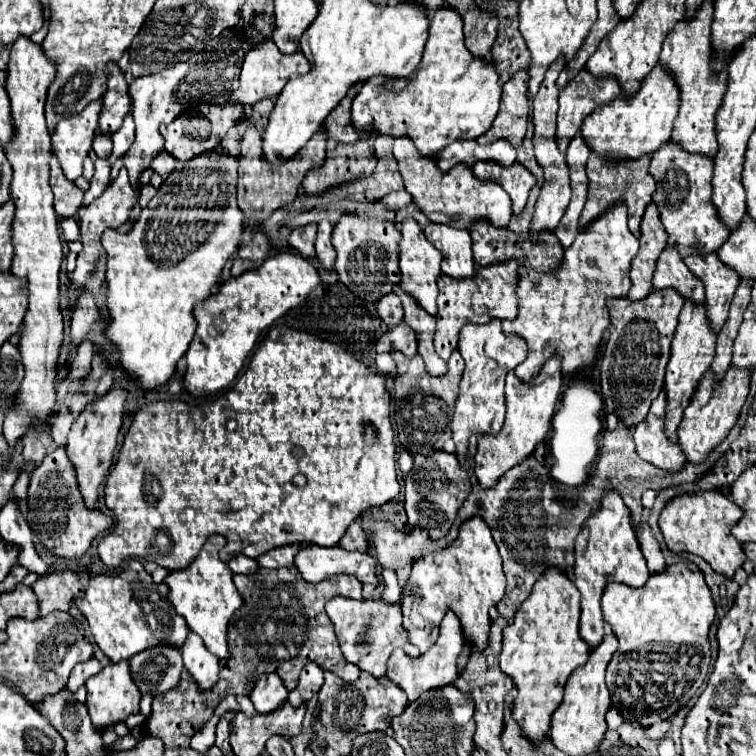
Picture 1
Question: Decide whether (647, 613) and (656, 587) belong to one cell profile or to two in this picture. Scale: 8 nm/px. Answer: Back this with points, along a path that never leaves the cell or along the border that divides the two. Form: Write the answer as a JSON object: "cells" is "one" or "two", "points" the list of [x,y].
{"cells":"one","points":[[656,600]]}

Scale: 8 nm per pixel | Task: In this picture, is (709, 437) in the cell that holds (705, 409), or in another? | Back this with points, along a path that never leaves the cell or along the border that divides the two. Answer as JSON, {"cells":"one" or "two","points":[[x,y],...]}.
{"cells":"one","points":[[705,432]]}

